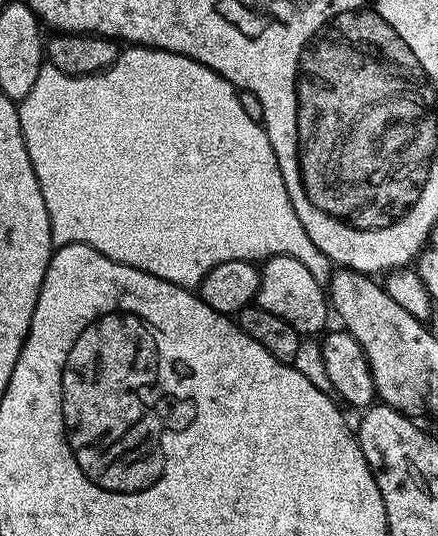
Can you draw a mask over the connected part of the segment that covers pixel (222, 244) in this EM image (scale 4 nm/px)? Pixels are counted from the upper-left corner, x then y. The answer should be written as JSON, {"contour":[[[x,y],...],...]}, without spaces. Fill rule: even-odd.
{"contour":[[[126,46],[119,51],[112,66],[108,66],[103,72],[87,76],[69,76],[56,70],[56,66],[43,63],[40,74],[36,74],[36,83],[32,90],[28,90],[26,97],[18,104],[18,117],[32,170],[36,170],[36,178],[40,182],[40,194],[44,194],[44,206],[48,210],[50,233],[55,245],[87,244],[116,262],[127,264],[136,270],[144,270],[156,278],[191,290],[197,289],[202,279],[213,268],[220,266],[220,262],[262,262],[271,256],[302,258],[307,255],[306,250],[311,249],[308,230],[304,230],[300,218],[296,218],[292,198],[288,198],[288,186],[284,186],[278,159],[272,150],[272,142],[265,127],[259,121],[253,120],[248,110],[244,110],[239,89],[208,66],[184,54],[172,54],[159,48]]]}

